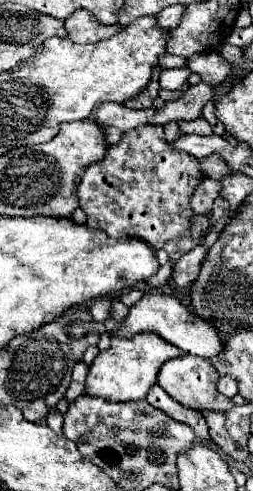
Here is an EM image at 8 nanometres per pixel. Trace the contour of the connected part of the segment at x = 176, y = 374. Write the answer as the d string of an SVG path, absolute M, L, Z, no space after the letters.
M180 356L174 360L168 360L160 372L158 372L158 386L164 388L164 392L168 392L168 396L172 396L176 402L184 404L186 408L196 408L198 412L204 410L212 410L212 412L228 412L234 408L232 400L222 396L216 390L216 382L218 382L218 374L216 368L212 366L210 360L206 358L198 358L198 356Z

